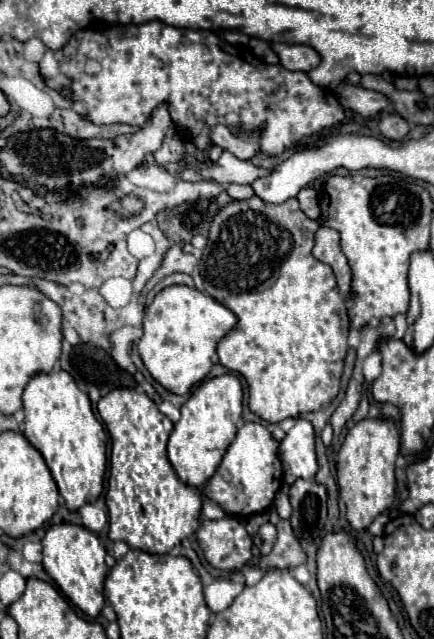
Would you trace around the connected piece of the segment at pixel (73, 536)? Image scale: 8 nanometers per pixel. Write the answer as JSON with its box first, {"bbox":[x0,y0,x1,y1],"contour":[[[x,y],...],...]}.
{"bbox":[42,525,108,619],"contour":[[[52,525],[42,539],[42,567],[52,577],[52,581],[60,587],[60,591],[88,617],[96,619],[106,603],[104,597],[104,579],[108,567],[104,563],[106,549],[98,541],[98,537],[80,525]]]}

